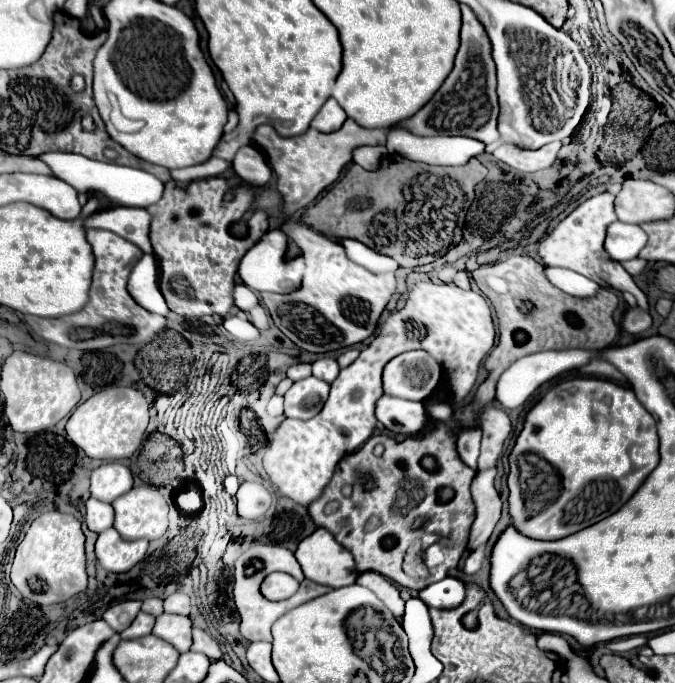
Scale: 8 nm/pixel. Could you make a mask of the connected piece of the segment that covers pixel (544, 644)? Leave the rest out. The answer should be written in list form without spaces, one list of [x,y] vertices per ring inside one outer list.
[[[542,633],[538,637],[538,647],[542,651],[552,651],[552,653],[556,653],[558,657],[562,657],[566,661],[572,659],[572,655],[574,655],[574,651],[570,649],[568,641],[562,635],[554,635],[554,633]]]

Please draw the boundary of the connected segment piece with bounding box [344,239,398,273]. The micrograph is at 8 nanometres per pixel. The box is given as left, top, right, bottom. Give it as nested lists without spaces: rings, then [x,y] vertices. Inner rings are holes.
[[[344,239],[344,249],[346,249],[348,257],[350,257],[354,263],[366,267],[366,269],[372,271],[372,273],[388,273],[388,271],[394,273],[394,271],[398,269],[398,263],[396,263],[394,259],[372,251],[370,247],[366,247],[366,245],[360,243],[360,241]]]

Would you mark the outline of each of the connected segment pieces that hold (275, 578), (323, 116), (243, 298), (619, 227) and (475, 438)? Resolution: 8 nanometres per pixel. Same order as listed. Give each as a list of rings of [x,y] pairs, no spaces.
[[[270,573],[262,583],[262,595],[270,601],[282,601],[298,591],[298,581],[288,573]]]
[[[330,97],[330,99],[322,105],[322,109],[318,111],[318,115],[314,117],[312,127],[318,129],[318,131],[322,131],[322,133],[332,133],[332,131],[340,129],[340,127],[344,125],[344,121],[346,121],[344,109],[336,103],[336,99]]]
[[[238,283],[236,287],[234,287],[234,301],[236,301],[236,307],[238,309],[242,309],[242,311],[250,311],[252,307],[256,307],[260,301],[258,301],[258,297],[256,297],[256,293],[254,291],[250,291],[246,285],[242,285],[242,283]]]
[[[614,221],[608,227],[604,247],[612,259],[616,259],[620,263],[628,261],[628,259],[636,259],[644,245],[646,245],[646,235],[640,225]]]
[[[480,429],[458,435],[458,455],[470,469],[476,469],[476,459],[480,453],[480,437],[482,437]]]

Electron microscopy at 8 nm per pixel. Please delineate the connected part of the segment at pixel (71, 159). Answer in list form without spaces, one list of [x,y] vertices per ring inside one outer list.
[[[60,151],[44,153],[44,155],[40,155],[40,159],[52,169],[52,175],[56,175],[62,181],[68,181],[68,185],[72,185],[78,193],[84,193],[84,195],[92,193],[104,201],[108,199],[112,205],[150,207],[150,205],[158,203],[162,197],[160,179],[142,171],[142,169],[122,167],[116,163],[104,163],[104,161],[88,159],[88,157],[78,155],[78,153],[60,153]]]

